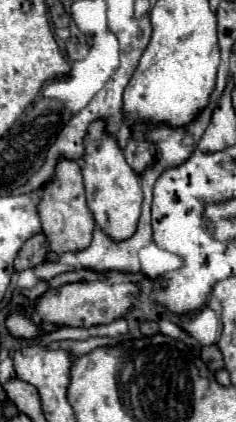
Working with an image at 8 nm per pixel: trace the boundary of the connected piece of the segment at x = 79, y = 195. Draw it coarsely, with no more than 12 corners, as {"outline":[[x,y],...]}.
{"outline":[[58,158],[38,214],[50,250],[90,246],[96,222],[76,160]]}

